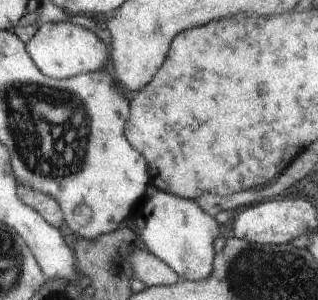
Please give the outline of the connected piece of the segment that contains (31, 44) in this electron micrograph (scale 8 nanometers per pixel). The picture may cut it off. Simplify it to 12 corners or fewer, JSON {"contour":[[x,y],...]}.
{"contour":[[72,22],[43,23],[25,43],[65,80],[109,68],[109,49]]}

